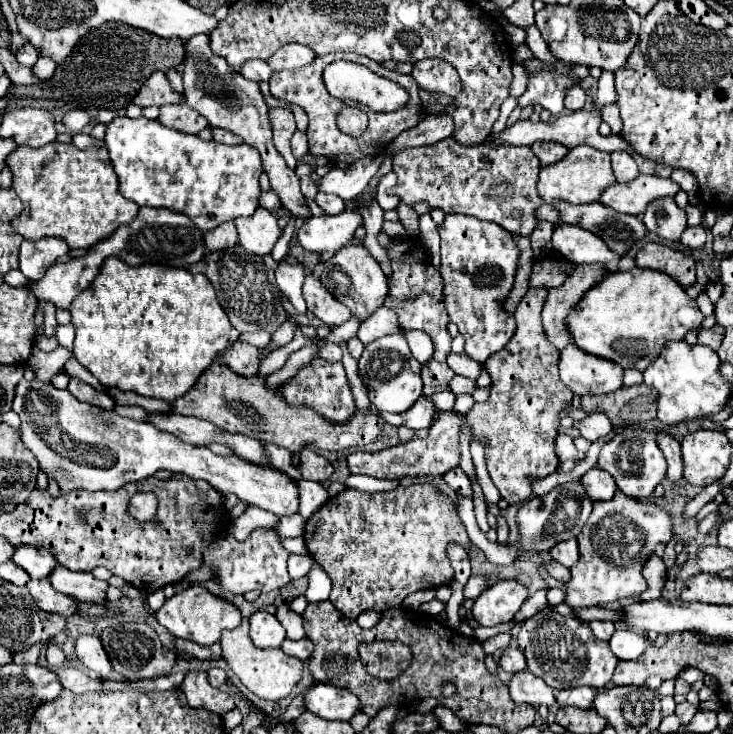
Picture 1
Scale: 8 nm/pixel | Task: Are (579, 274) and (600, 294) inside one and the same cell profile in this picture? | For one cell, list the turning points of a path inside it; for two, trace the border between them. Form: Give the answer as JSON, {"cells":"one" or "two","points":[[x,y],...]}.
{"cells":"two","points":[[567,317],[567,314],[574,309],[576,303],[584,296],[584,293],[589,291],[594,285],[600,284],[600,281],[603,281],[611,272]]}

